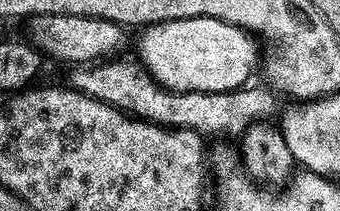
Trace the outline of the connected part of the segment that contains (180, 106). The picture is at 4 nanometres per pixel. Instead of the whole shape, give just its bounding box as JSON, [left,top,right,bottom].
[69,59,279,138]

